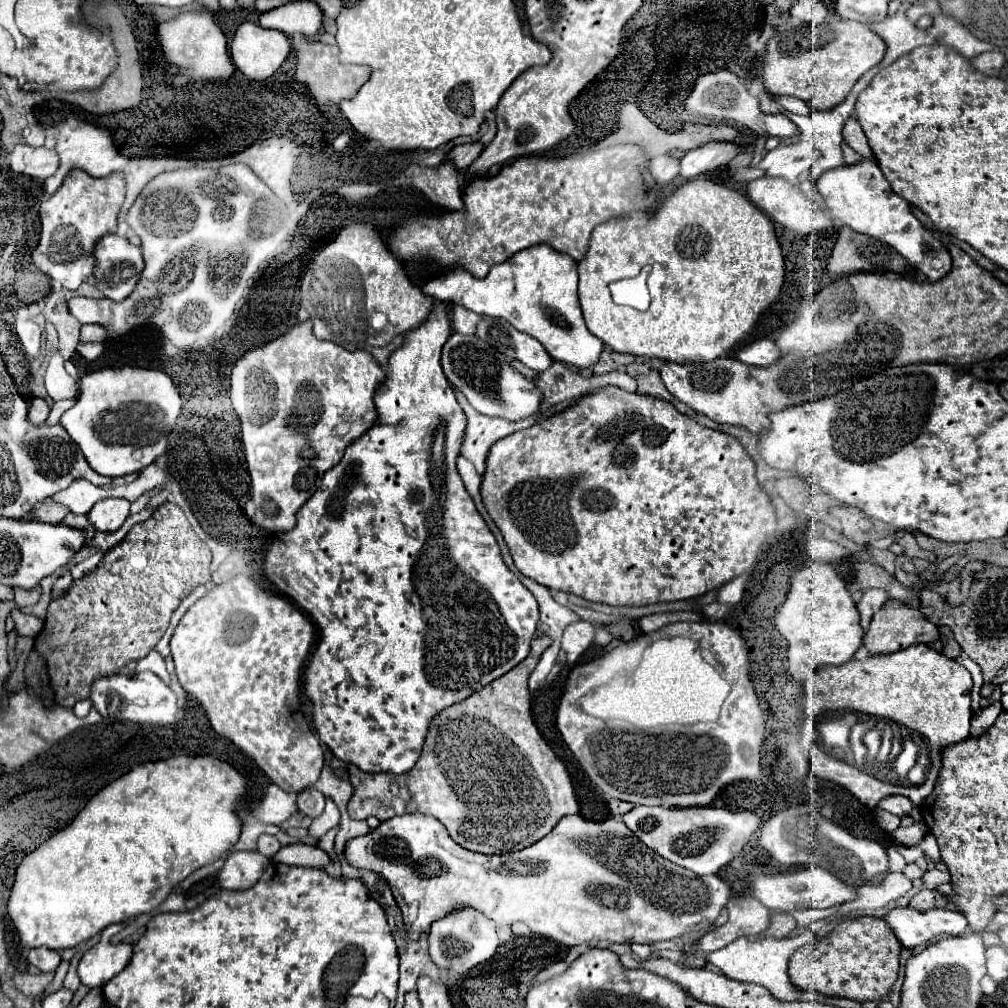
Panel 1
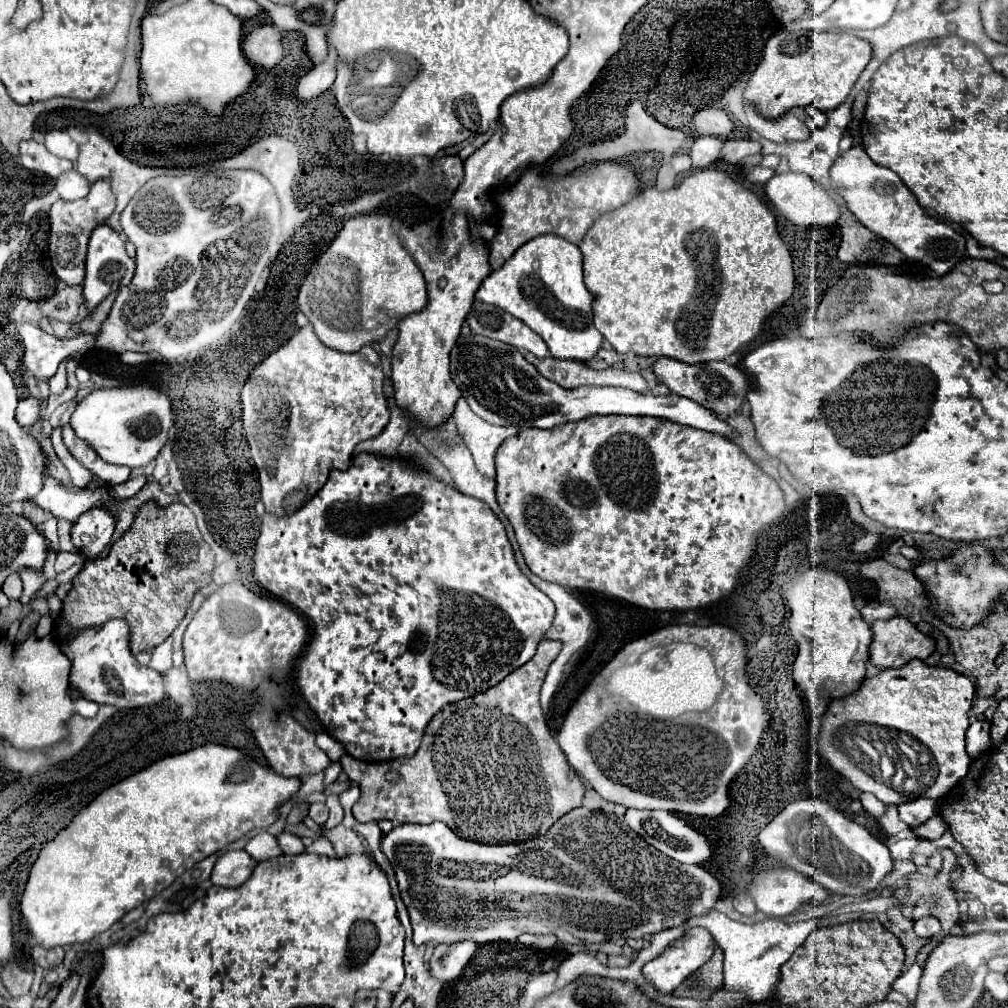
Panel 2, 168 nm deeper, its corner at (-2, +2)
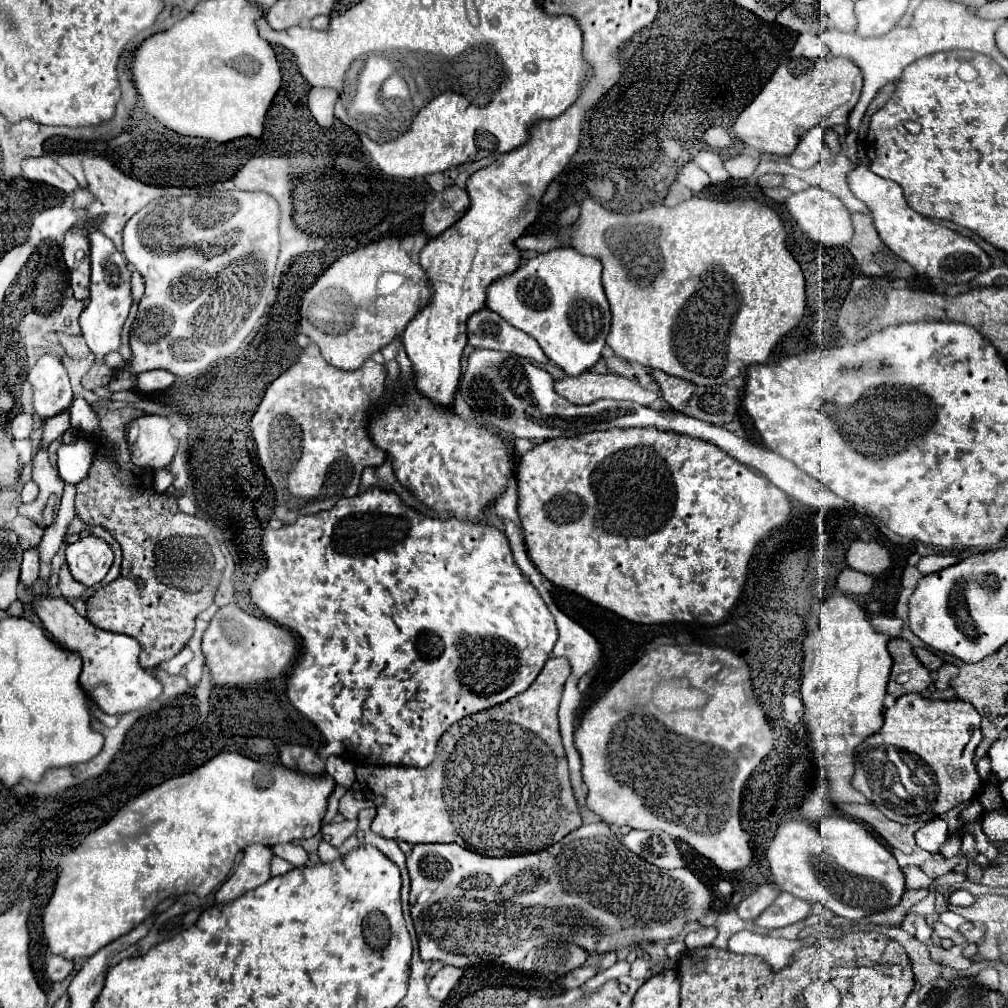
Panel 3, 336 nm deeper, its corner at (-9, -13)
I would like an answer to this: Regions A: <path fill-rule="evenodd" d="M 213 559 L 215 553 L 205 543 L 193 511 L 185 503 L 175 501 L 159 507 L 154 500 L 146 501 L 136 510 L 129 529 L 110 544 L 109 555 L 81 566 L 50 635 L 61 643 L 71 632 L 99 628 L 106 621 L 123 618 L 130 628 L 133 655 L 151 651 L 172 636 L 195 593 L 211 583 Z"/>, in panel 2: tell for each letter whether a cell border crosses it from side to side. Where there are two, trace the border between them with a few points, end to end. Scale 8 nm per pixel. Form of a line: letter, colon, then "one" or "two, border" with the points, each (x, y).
A: one

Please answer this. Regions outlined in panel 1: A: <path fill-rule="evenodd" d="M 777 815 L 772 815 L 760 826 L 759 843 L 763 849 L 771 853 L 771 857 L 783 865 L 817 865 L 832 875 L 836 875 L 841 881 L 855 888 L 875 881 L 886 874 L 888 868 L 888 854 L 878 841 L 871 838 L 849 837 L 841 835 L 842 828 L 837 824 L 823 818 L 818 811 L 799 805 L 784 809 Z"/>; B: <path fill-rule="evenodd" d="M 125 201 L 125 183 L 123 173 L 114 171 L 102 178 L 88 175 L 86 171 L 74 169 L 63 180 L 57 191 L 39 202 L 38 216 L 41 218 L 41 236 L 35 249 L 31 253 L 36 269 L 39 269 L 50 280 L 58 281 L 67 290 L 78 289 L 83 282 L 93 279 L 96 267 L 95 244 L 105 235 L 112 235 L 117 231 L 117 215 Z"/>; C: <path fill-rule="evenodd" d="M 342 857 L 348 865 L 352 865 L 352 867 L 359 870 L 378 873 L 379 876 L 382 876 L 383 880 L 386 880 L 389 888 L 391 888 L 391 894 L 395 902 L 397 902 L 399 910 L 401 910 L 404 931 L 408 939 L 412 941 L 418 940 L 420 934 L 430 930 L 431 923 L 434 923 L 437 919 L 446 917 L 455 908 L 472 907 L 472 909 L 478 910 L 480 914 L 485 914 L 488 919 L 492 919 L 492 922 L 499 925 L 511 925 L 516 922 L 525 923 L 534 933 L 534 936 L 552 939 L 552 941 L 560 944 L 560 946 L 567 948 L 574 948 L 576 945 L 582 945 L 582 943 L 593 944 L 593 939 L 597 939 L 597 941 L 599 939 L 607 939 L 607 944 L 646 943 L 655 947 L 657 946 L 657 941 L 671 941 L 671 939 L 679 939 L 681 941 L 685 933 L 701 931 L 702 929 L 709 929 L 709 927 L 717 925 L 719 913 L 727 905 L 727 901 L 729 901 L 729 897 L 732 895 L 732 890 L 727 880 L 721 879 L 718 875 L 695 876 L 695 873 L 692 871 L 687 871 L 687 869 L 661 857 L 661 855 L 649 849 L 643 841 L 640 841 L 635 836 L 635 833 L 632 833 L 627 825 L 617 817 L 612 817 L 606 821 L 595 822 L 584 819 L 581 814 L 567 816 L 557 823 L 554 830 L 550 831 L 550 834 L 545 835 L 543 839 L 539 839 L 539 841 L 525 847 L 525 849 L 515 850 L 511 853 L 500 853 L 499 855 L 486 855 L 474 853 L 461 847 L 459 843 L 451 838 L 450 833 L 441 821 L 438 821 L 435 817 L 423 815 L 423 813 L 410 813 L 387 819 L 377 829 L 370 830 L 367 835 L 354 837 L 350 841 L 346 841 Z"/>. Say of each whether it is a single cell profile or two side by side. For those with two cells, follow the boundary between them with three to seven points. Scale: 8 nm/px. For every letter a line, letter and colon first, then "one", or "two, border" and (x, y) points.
A: one
B: one
C: one

